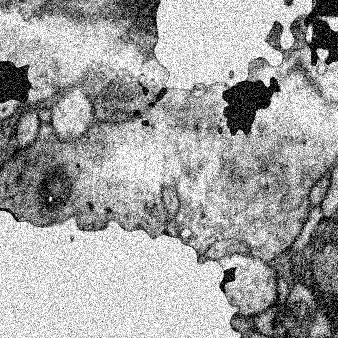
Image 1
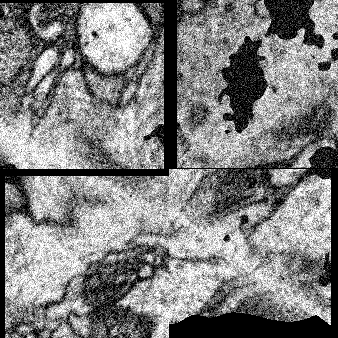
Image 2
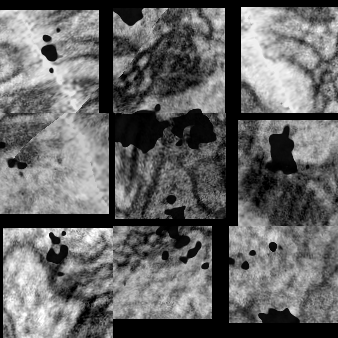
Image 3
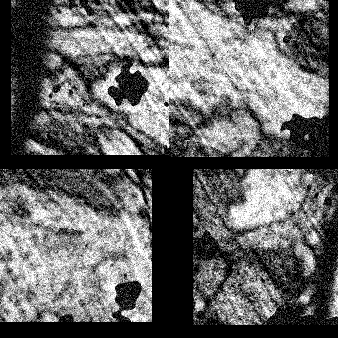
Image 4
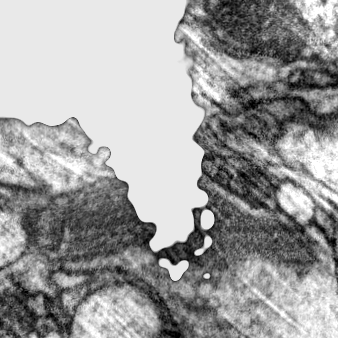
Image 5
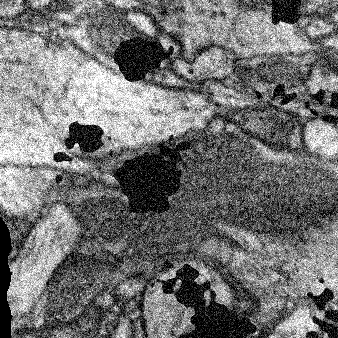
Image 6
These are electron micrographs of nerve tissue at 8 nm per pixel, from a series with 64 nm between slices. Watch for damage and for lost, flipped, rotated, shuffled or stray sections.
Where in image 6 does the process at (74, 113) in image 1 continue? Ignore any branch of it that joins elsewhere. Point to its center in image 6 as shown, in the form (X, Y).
(323, 139)

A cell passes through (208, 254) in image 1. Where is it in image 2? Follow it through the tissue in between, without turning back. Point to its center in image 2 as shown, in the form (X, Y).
(105, 89)

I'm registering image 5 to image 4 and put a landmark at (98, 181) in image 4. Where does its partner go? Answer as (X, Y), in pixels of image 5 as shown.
(291, 226)

